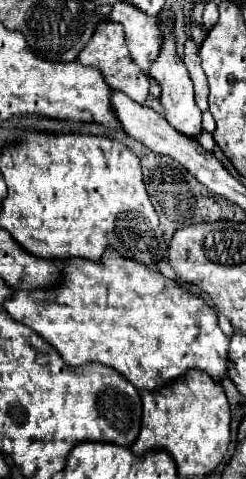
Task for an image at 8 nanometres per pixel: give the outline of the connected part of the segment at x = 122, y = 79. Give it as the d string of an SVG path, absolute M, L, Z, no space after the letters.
M102 21L96 31L94 37L90 39L90 43L84 47L84 51L78 55L78 63L86 65L86 67L98 67L104 75L104 79L108 81L108 85L112 89L118 89L122 93L126 93L130 99L134 99L136 103L144 103L148 97L148 77L144 75L144 71L132 63L130 55L128 55L128 47L124 41L124 31L122 25L112 23L112 21Z

